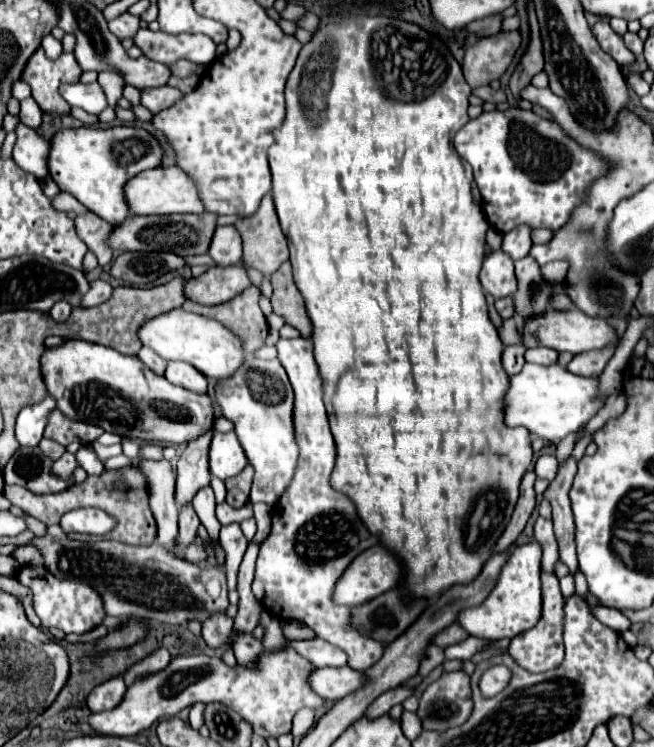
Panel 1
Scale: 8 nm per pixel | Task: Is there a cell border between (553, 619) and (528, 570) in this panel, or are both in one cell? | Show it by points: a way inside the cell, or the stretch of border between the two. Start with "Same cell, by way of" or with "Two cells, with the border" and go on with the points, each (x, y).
Two cells, with the border (511, 640), (516, 638), (521, 632), (533, 628), (541, 619), (542, 584), (540, 573), (543, 568)

